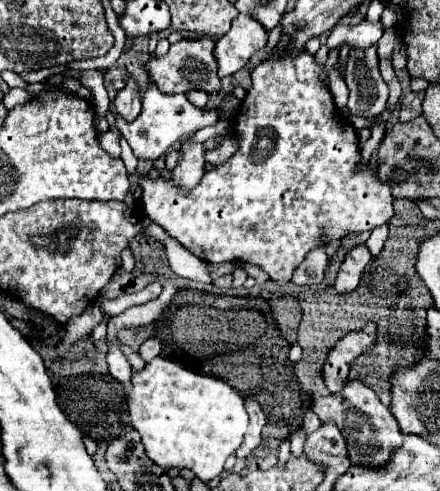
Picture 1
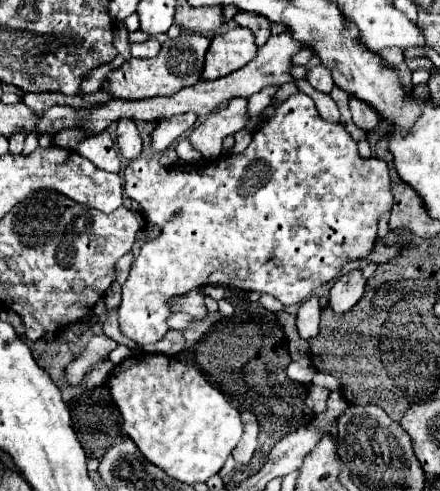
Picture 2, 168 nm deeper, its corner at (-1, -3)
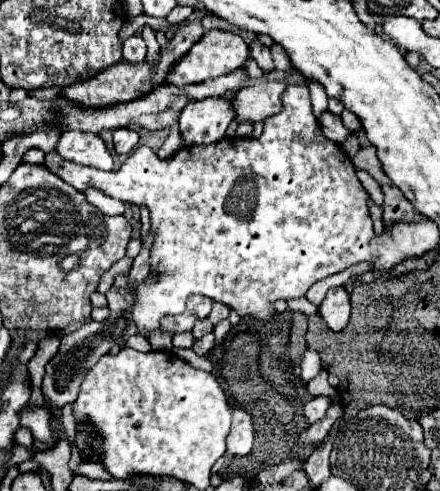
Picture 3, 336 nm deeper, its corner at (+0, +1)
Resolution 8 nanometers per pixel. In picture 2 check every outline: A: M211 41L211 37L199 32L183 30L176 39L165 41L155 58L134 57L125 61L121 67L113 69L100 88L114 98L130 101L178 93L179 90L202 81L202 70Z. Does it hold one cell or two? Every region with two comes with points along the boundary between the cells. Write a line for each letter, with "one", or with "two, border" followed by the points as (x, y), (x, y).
A: one

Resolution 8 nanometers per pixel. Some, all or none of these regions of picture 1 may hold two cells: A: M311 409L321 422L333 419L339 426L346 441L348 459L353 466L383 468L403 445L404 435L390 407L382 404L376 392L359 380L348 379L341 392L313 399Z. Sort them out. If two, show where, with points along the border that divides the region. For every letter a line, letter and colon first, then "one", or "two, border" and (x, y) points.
A: one

